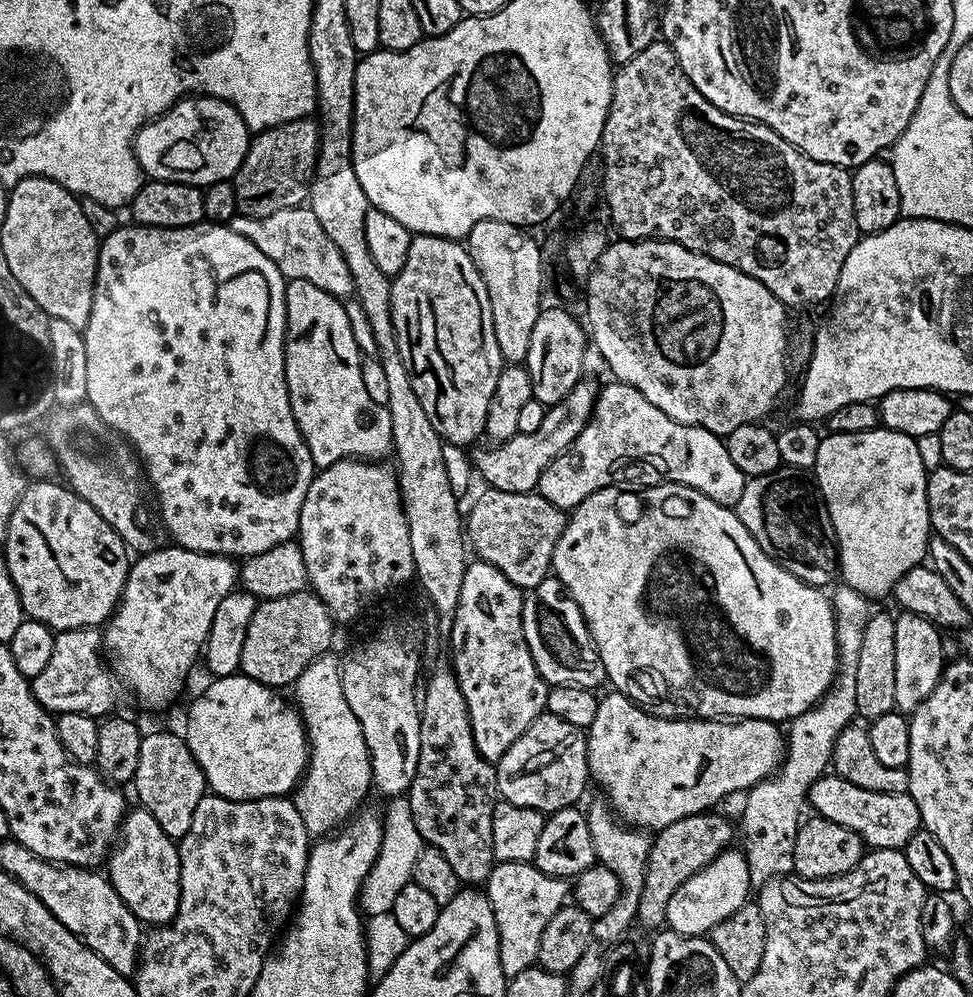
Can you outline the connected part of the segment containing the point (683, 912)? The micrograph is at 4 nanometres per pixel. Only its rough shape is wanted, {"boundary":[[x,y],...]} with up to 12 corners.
{"boundary":[[730,846],[674,890],[665,925],[707,935],[749,901],[748,857]]}

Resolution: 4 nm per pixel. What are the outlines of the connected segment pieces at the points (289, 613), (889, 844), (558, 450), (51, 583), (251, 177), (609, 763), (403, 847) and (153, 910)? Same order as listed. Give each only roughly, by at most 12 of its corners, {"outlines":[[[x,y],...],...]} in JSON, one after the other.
{"outlines":[[[311,590],[261,600],[240,672],[295,685],[331,649],[330,610]],[[815,780],[815,815],[854,830],[872,850],[903,850],[922,828],[907,792]],[[582,378],[542,426],[476,456],[485,485],[535,492],[582,434],[598,384]],[[37,480],[2,554],[55,633],[116,611],[130,552],[90,502]],[[320,125],[255,133],[231,179],[237,213],[301,207]],[[609,691],[588,774],[659,830],[779,769],[771,720],[669,718]],[[407,799],[387,804],[380,857],[360,887],[365,917],[392,911],[422,847]],[[133,807],[106,861],[141,925],[171,924],[180,849]]]}

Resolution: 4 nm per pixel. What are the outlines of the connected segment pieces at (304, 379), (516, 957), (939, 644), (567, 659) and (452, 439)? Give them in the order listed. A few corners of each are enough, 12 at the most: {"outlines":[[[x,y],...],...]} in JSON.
{"outlines":[[[285,283],[284,369],[317,469],[393,451],[337,297]],[[500,862],[486,881],[505,978],[537,963],[567,879]],[[913,612],[894,626],[894,702],[910,714],[944,673],[942,632]],[[549,574],[527,589],[526,646],[549,686],[599,689],[602,658]],[[413,235],[390,314],[441,440],[485,435],[490,294],[463,243]]]}

